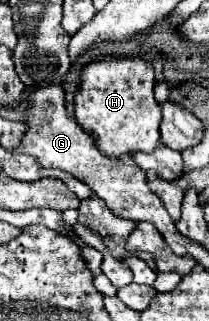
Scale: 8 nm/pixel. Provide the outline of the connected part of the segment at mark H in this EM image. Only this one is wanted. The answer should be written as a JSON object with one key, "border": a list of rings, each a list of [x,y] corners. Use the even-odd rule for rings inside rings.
{"border":[[[99,56],[81,68],[79,86],[75,90],[75,120],[109,158],[121,158],[131,152],[153,152],[153,148],[157,148],[161,140],[161,104],[153,96],[153,84],[153,66],[135,56]]]}

